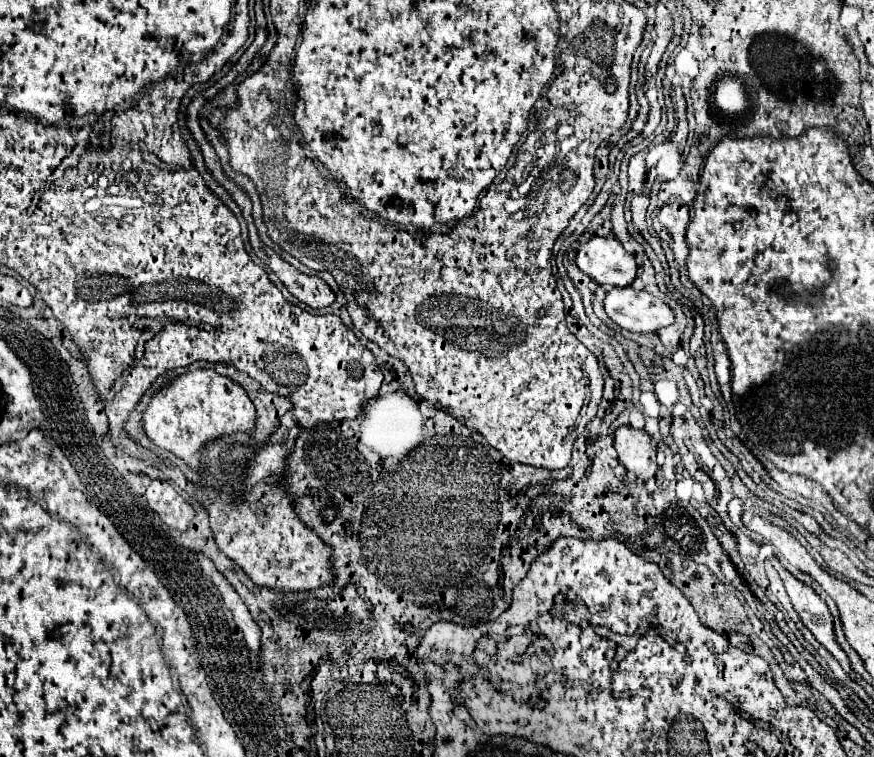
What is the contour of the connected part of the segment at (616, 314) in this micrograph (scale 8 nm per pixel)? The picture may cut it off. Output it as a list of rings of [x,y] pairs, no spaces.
[[[633,287],[611,289],[605,297],[605,313],[619,327],[635,333],[655,333],[673,323],[673,311],[659,297],[653,297],[647,291],[635,291]]]

